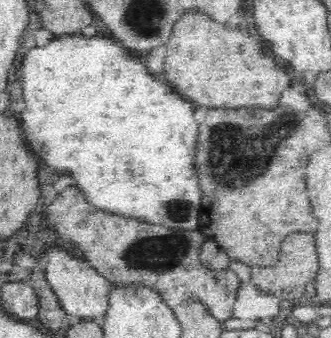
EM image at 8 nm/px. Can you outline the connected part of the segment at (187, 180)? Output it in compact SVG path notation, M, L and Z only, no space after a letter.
M75 33L53 39L45 47L27 51L21 66L25 95L21 125L33 153L47 165L69 171L87 200L99 209L173 229L198 229L203 193L193 165L199 135L193 105L173 93L165 81L153 79L145 63L117 45L113 37L87 38Z

